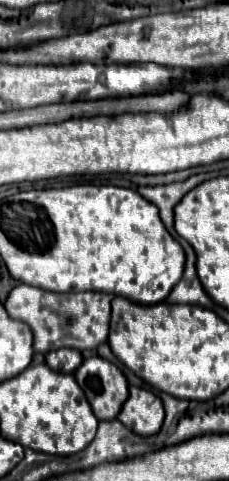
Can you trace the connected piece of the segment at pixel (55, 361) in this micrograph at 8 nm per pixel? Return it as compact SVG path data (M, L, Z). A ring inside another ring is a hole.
M57 349L45 355L45 363L57 373L73 373L81 365L83 357L77 349Z

